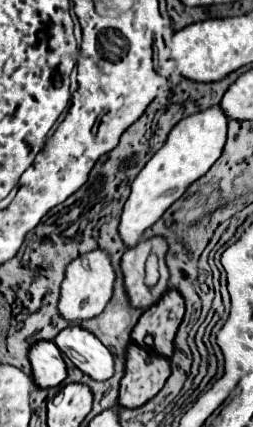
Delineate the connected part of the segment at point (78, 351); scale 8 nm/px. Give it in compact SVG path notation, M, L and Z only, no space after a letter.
M67 327L57 335L55 345L93 381L107 381L113 375L113 355L89 331Z

